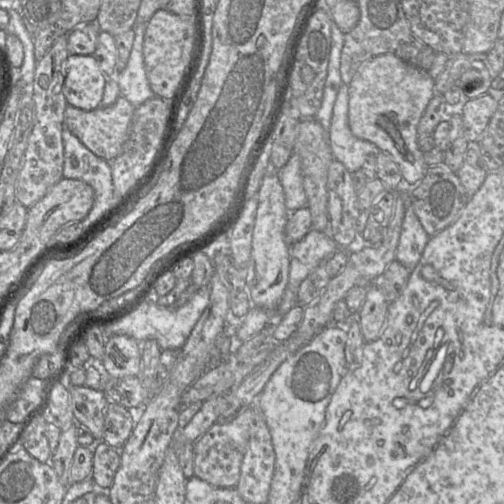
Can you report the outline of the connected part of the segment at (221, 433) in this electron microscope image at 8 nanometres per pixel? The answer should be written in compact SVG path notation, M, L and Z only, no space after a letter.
M256 405L249 406L233 420L215 423L193 443L194 476L219 488L235 488L240 477L240 468L249 438L255 424Z

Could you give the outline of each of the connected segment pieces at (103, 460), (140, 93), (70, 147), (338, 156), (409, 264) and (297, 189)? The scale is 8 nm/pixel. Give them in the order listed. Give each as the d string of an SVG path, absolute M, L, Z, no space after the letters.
M101 441L96 446L93 455L92 479L94 483L99 487L110 488L120 461L120 449Z
M136 23L132 28L135 37L126 68L118 76L107 76L107 79L118 83L120 94L135 107L156 96L150 87L143 57L146 25L147 23Z
M65 125L62 139L64 144L63 177L82 180L94 190L93 206L89 214L80 221L83 227L88 227L113 207L121 196L114 188L108 161L90 151Z
M342 84L333 107L328 140L334 159L350 172L361 169L368 154L381 150L373 143L354 136L348 124L349 84Z
M408 195L395 259L409 271L414 270L420 261L430 237L415 214Z
M293 153L287 163L278 171L285 197L285 206L293 212L299 208L307 207L307 196L303 187L301 175L301 159Z

